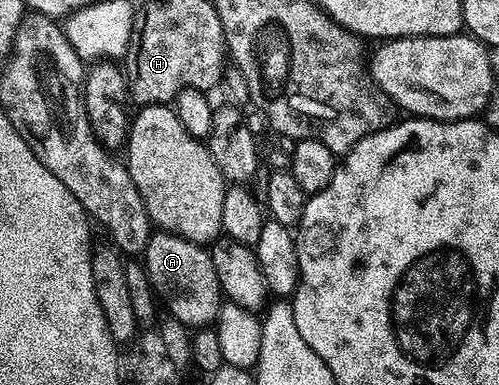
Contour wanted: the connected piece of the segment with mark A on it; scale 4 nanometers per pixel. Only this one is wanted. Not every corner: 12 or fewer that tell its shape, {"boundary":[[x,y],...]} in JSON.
{"boundary":[[152,233],[141,261],[166,309],[207,328],[224,305],[210,253]]}

